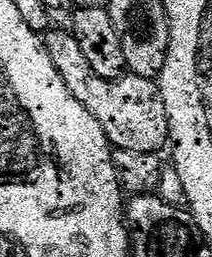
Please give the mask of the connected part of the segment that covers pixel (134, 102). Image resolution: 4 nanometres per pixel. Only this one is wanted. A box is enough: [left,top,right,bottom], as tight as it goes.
[42,28,169,155]

